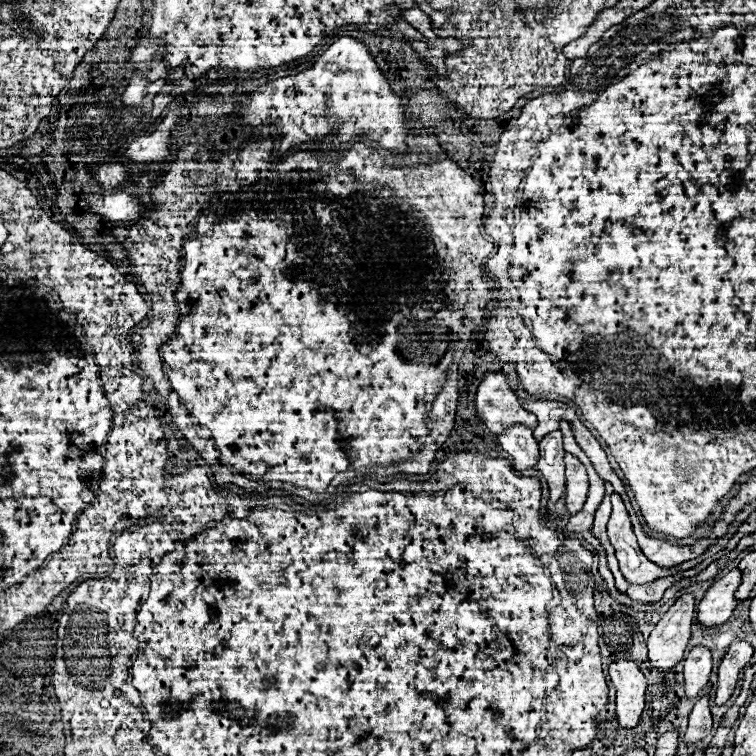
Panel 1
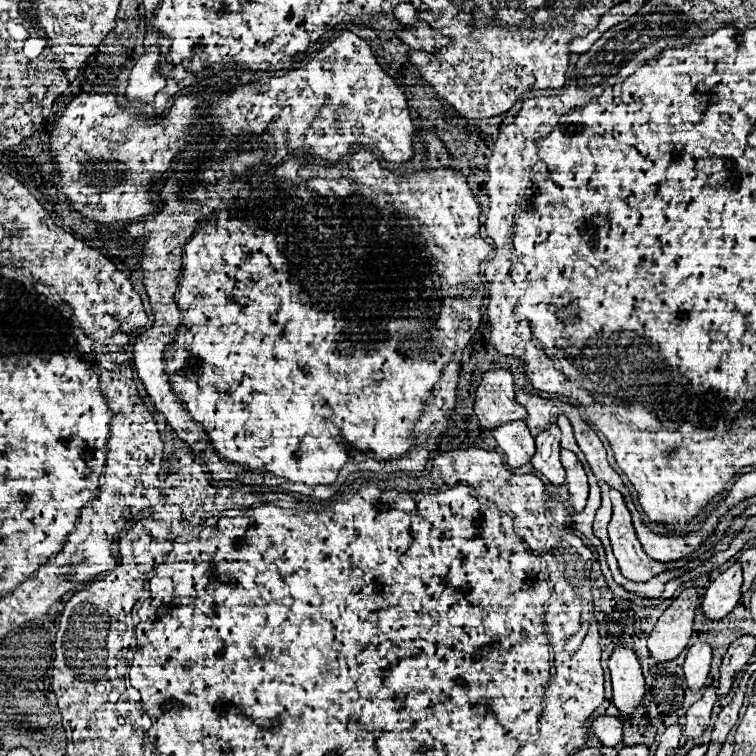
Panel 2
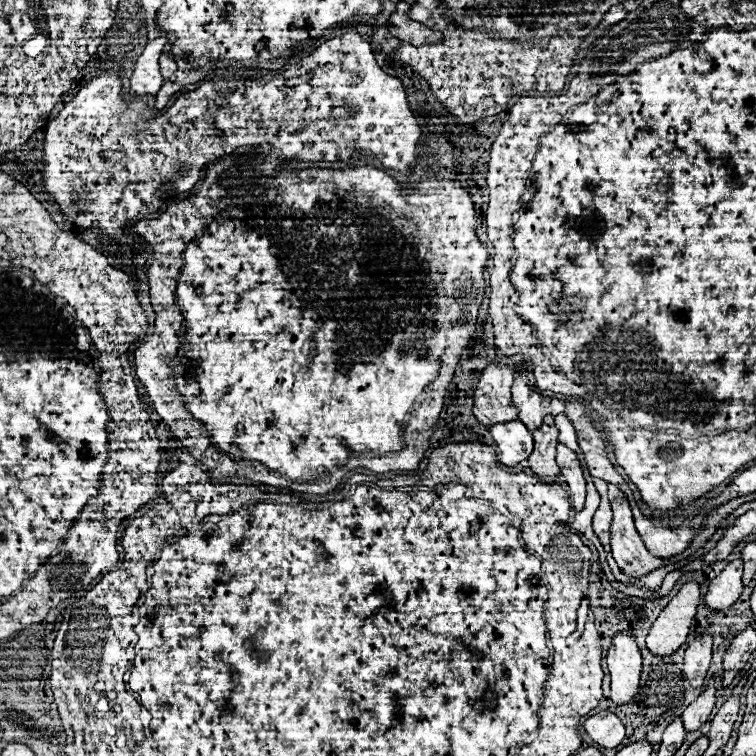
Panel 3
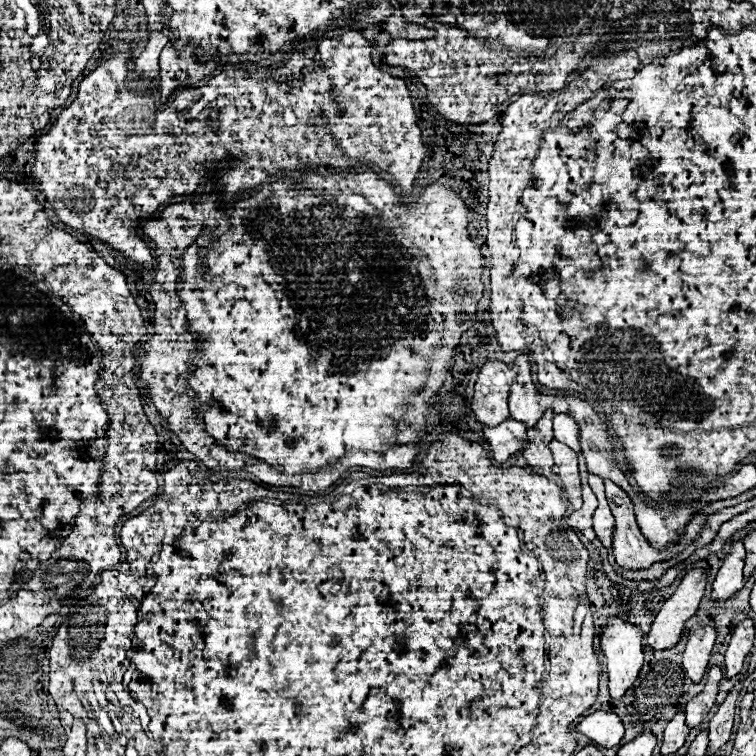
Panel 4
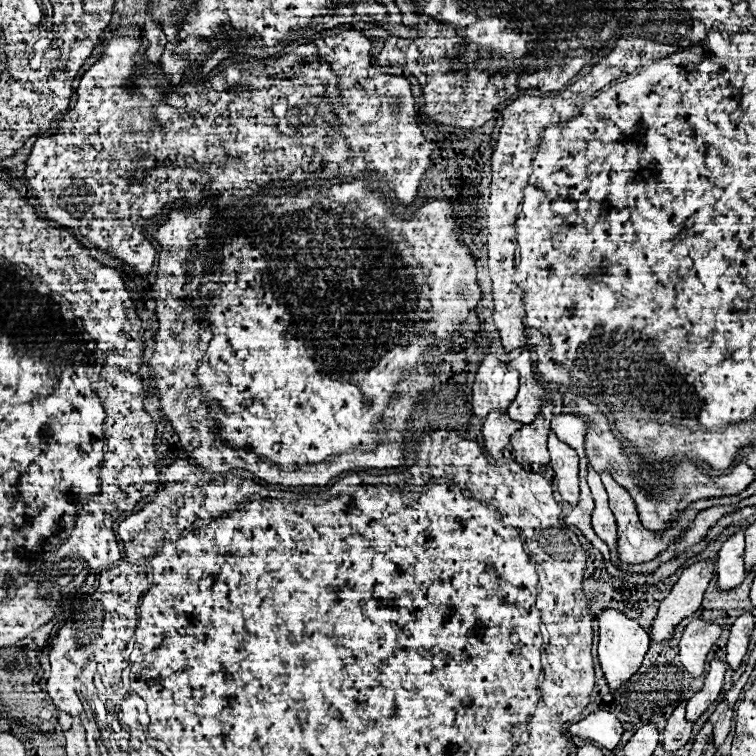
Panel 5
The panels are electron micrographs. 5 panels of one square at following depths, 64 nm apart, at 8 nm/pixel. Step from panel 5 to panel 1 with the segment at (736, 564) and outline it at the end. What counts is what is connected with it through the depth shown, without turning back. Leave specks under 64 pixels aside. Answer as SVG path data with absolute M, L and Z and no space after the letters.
M734 568L706 590L704 598L698 604L698 620L704 628L720 626L732 616L736 608L734 592L738 590L740 582L742 582L742 574L738 568Z

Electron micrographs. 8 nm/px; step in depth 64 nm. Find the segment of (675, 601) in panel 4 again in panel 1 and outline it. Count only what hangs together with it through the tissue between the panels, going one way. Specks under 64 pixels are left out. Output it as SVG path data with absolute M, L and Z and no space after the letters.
M682 594L662 616L648 638L648 658L658 670L670 670L682 660L690 640L696 600L692 594Z

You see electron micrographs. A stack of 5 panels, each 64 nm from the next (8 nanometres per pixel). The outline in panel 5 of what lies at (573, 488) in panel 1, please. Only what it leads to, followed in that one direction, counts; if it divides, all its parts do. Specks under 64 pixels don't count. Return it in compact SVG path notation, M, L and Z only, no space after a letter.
M552 430L548 434L548 452L558 492L570 506L578 504L578 454L560 442Z

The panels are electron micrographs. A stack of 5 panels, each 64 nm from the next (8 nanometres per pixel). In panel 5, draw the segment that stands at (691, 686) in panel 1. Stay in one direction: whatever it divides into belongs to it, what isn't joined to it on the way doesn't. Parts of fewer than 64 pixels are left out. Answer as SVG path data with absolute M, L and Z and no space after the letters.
M692 620L680 638L680 660L692 676L704 672L706 656L720 638L720 626L708 620Z

